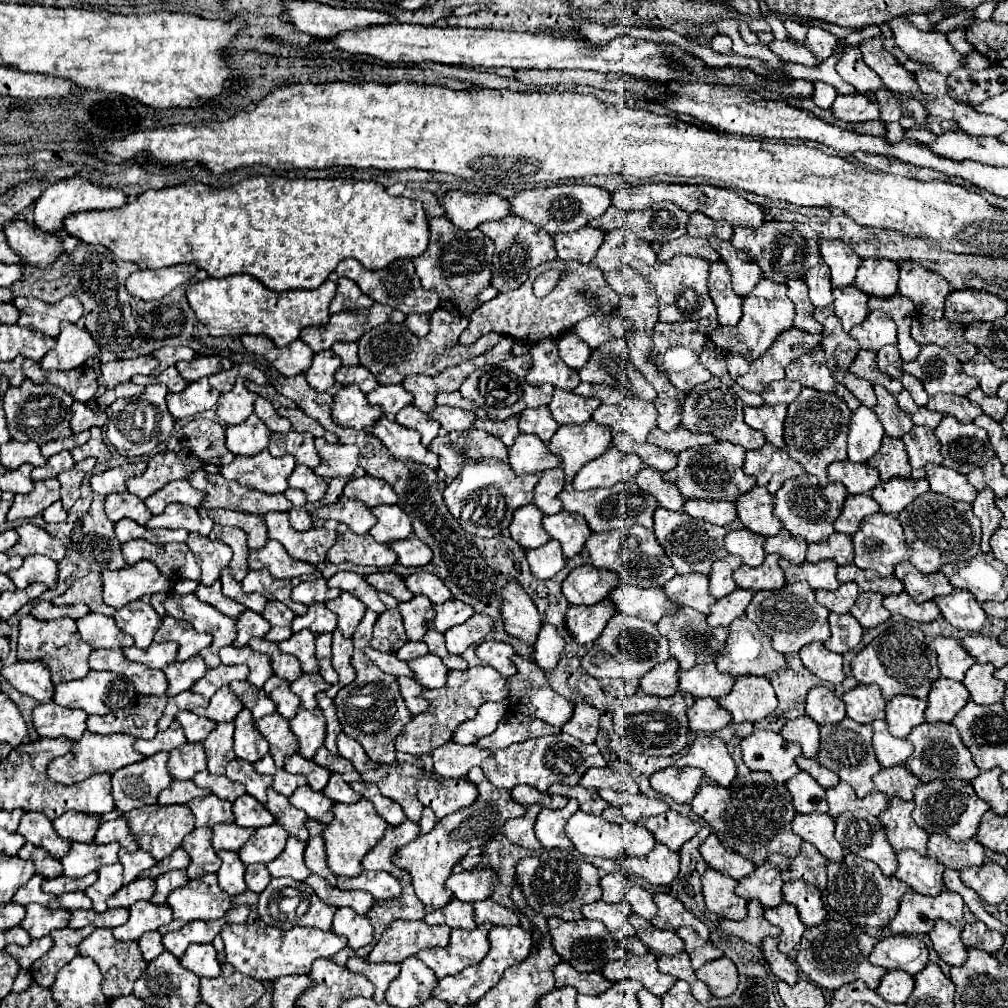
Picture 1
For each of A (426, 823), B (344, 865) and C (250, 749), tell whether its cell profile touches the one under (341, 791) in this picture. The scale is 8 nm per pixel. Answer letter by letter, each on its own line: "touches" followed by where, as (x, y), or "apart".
A: apart
B: touches (347, 802)
C: apart

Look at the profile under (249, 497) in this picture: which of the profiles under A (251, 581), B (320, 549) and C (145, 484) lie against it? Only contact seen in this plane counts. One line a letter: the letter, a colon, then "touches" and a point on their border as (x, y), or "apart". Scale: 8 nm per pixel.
A: apart
B: touches (274, 511)
C: touches (194, 471)

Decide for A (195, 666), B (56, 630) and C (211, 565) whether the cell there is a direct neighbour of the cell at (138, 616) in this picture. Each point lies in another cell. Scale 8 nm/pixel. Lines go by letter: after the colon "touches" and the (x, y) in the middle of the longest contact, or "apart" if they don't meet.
A: apart
B: apart
C: apart

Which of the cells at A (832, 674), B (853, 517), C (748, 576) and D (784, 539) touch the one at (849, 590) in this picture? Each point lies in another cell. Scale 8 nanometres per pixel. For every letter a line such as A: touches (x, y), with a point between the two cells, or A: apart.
A: apart
B: apart
C: apart
D: apart

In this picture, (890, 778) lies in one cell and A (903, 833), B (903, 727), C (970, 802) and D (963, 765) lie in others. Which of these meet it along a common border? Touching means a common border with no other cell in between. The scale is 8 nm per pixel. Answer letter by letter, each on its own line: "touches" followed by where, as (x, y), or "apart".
A: touches (901, 798)
B: apart
C: touches (913, 790)
D: touches (912, 773)

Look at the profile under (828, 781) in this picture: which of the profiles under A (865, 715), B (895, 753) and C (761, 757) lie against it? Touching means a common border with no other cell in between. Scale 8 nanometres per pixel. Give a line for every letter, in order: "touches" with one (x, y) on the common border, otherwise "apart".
A: apart
B: apart
C: touches (796, 763)

